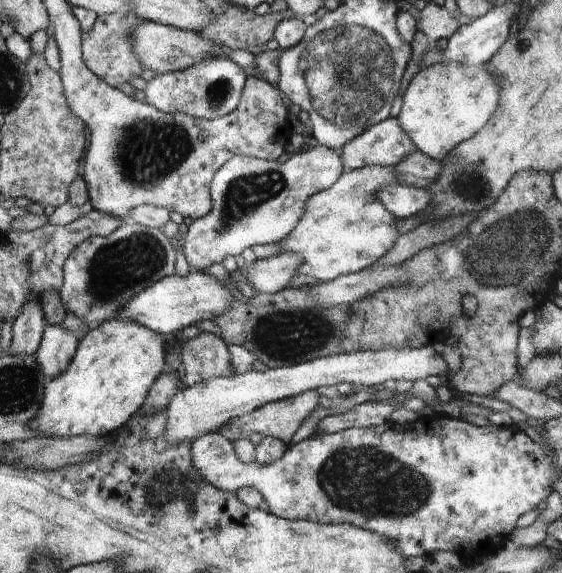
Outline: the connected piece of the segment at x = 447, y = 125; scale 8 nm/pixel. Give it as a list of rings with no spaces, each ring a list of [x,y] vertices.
[[[437,63],[421,68],[413,77],[403,95],[403,107],[396,119],[420,153],[442,161],[456,146],[469,140],[485,125],[497,107],[497,99],[499,87],[493,81],[488,63],[479,66]]]

